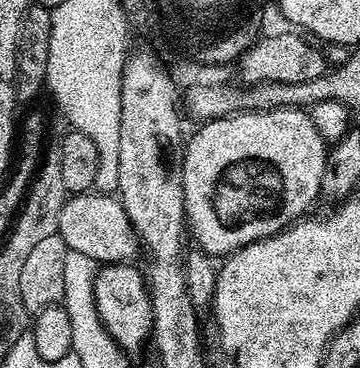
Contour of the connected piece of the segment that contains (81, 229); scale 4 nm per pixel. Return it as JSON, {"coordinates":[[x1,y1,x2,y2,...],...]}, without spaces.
{"coordinates":[[91,191,67,196,60,211,58,233,71,254,87,257,96,263,130,263,140,253,138,232,132,227,121,201,114,195]]}

